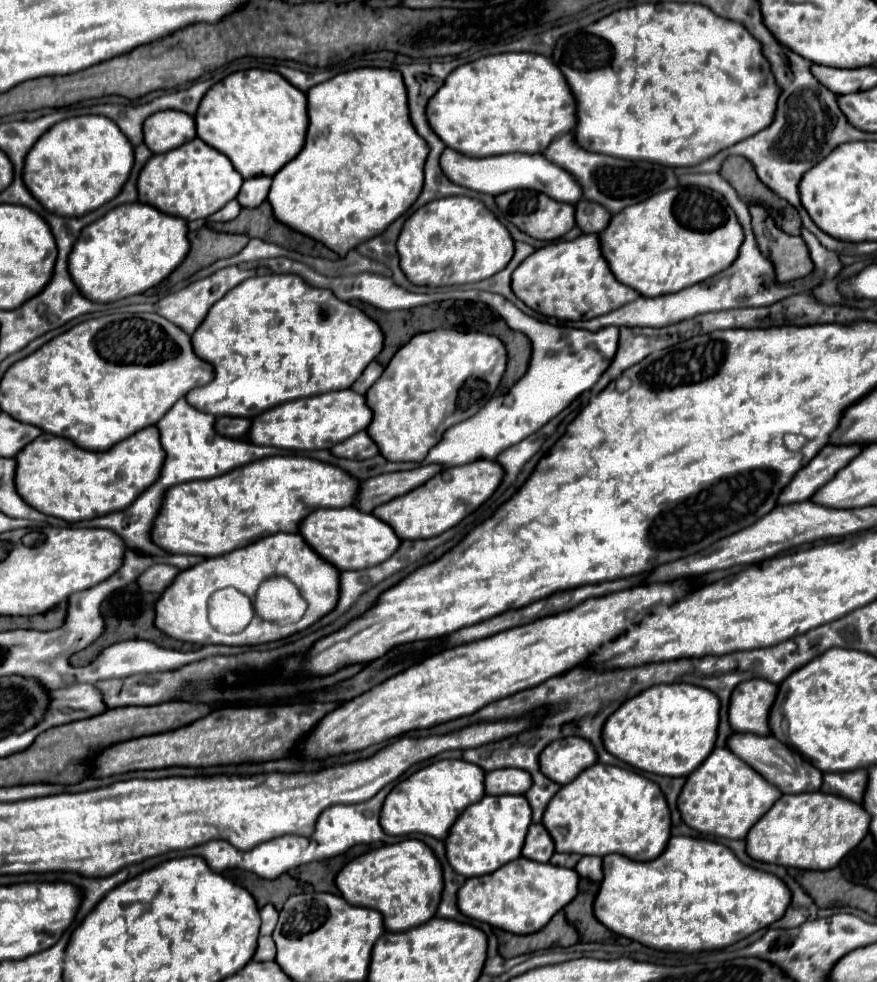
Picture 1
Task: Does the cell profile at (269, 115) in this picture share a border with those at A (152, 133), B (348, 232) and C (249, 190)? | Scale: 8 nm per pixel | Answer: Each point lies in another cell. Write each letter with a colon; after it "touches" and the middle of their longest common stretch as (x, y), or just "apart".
A: touches (195, 126)
B: touches (305, 136)
C: touches (259, 175)

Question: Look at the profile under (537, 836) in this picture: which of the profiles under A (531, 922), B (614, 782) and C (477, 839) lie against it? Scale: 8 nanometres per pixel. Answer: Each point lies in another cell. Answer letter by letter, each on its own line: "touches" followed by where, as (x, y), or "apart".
A: touches (534, 859)
B: touches (549, 835)
C: touches (524, 839)

